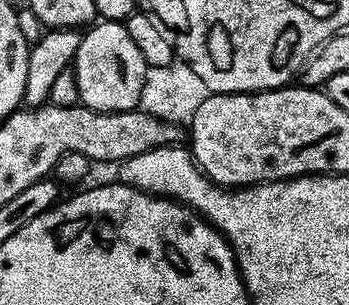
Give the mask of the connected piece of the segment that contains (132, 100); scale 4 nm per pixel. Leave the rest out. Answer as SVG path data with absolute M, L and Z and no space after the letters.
M114 20L93 23L81 35L74 61L80 104L96 112L133 111L140 103L148 69L148 63L142 58L142 50L134 46L134 38L130 38L123 23Z

